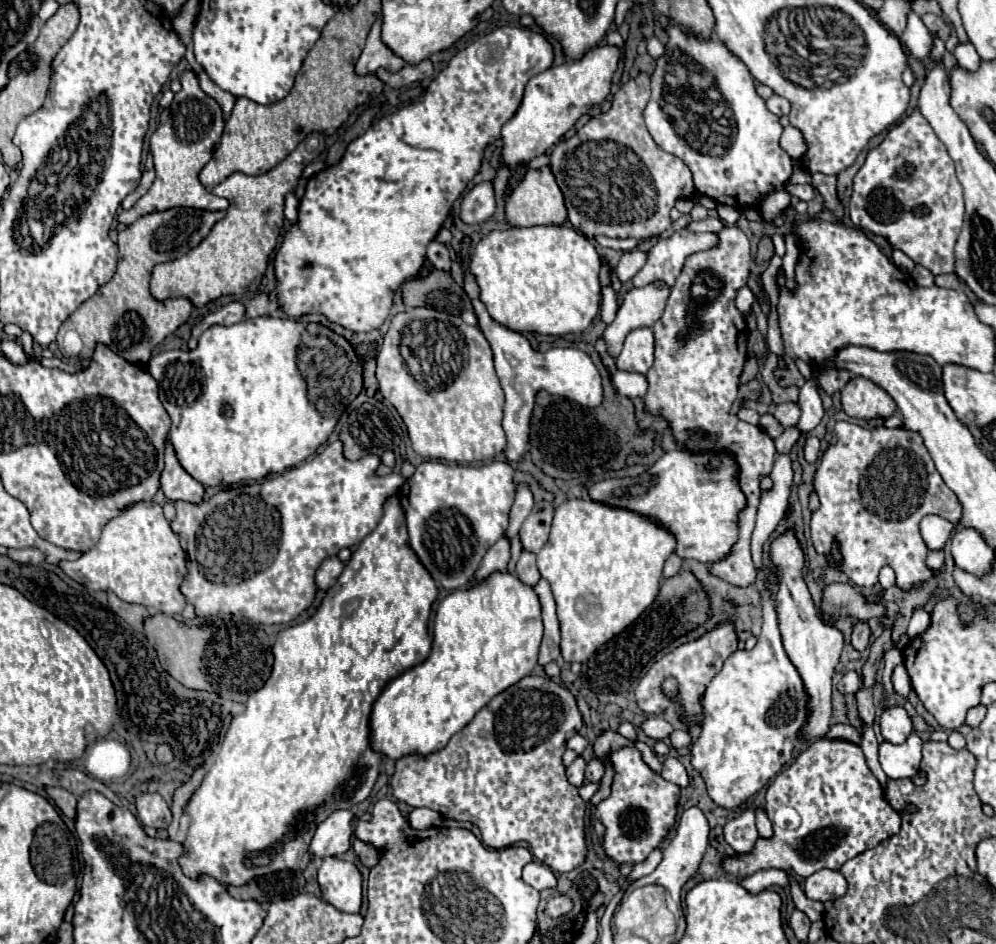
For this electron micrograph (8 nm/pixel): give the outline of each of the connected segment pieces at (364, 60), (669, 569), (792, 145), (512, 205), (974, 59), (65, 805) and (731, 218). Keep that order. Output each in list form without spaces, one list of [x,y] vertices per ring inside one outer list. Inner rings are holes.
[[[378,19],[374,25],[372,25],[372,31],[366,39],[366,47],[356,63],[356,73],[358,75],[368,75],[368,73],[376,73],[378,67],[386,67],[386,69],[402,69],[404,67],[404,59],[394,55],[384,43],[382,43],[382,37],[380,37],[380,25],[382,25],[382,19]]]
[[[672,553],[672,555],[668,557],[666,565],[664,565],[664,577],[666,577],[666,579],[668,579],[668,577],[674,577],[674,575],[680,571],[680,565],[682,565],[682,559],[680,559],[676,553]]]
[[[788,125],[788,127],[784,129],[782,139],[780,139],[780,147],[782,147],[792,159],[800,159],[800,157],[804,157],[806,151],[808,151],[808,145],[806,145],[806,141],[804,141],[802,131],[796,129],[796,127],[792,127],[792,125]]]
[[[548,165],[542,169],[528,169],[522,183],[506,199],[506,219],[512,227],[532,227],[532,225],[562,225],[568,221],[564,195],[554,179]]]
[[[970,41],[966,43],[956,43],[956,49],[954,49],[954,57],[960,65],[964,65],[964,69],[976,69],[976,65],[980,63],[980,57],[974,49],[974,45]]]
[[[50,787],[48,789],[48,795],[54,799],[54,803],[58,805],[58,809],[70,817],[70,819],[76,819],[76,797],[72,793],[68,793],[66,789],[60,789],[60,787]]]
[[[718,205],[716,211],[718,211],[720,219],[722,219],[726,225],[734,225],[734,223],[738,221],[738,217],[740,217],[740,211],[734,209],[734,207],[730,207],[730,205]]]

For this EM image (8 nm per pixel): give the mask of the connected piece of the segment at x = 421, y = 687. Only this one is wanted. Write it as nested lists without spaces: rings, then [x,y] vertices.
[[[492,573],[486,581],[474,587],[452,591],[446,595],[434,619],[434,643],[430,657],[392,679],[370,713],[370,747],[388,759],[400,759],[404,755],[426,757],[446,747],[450,737],[470,723],[470,719],[490,703],[492,697],[530,675],[538,661],[538,647],[542,641],[542,617],[540,601],[534,589],[520,585],[520,579],[510,573]]]

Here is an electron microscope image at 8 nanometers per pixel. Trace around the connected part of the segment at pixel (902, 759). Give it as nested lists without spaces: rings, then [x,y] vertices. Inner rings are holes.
[[[916,731],[900,745],[880,745],[880,767],[888,779],[914,779],[920,783],[920,757],[922,757],[922,739]]]

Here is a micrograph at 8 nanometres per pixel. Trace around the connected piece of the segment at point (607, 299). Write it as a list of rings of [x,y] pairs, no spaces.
[[[602,287],[602,307],[600,307],[600,319],[604,325],[610,325],[618,311],[618,299],[612,291],[612,287]]]

